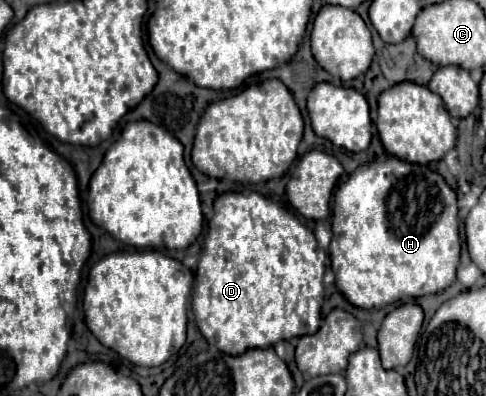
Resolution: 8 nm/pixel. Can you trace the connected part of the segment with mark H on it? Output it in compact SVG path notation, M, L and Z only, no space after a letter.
M389 155L385 161L361 165L343 185L339 185L333 199L333 241L328 254L335 285L353 307L381 309L401 299L441 293L455 281L459 251L457 195L445 179L427 165L405 163Z

